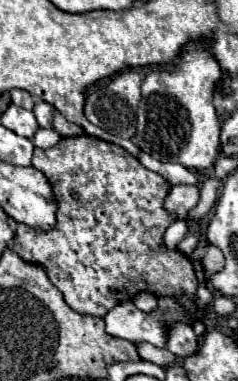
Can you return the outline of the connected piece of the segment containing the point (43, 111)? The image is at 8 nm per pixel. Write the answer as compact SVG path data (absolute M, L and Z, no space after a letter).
M38 100L36 106L34 106L34 114L36 114L36 120L38 120L38 126L40 128L52 128L52 118L54 118L54 106L44 102L44 100Z

